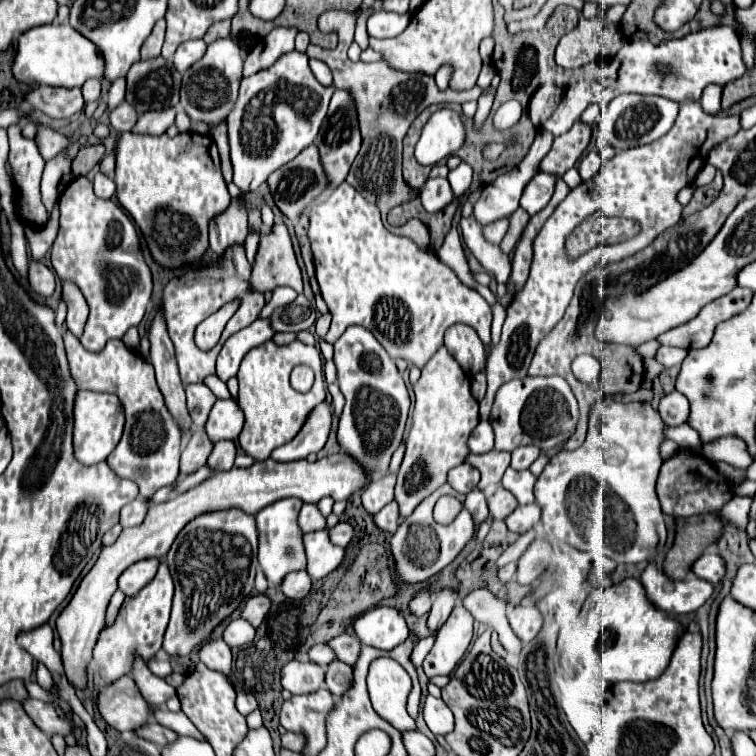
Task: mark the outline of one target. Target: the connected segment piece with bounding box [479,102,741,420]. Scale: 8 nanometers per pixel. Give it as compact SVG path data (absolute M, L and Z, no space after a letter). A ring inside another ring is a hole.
M683 102L675 126L659 140L635 148L617 152L609 162L605 162L597 176L587 182L581 182L569 192L569 196L555 208L551 218L545 222L541 232L533 242L533 262L525 286L515 294L513 302L507 308L507 318L503 324L503 334L499 346L493 346L487 360L487 394L479 402L481 420L489 420L493 398L497 390L513 380L525 378L531 364L537 344L551 332L571 298L577 282L599 262L619 262L621 258L633 256L635 252L649 246L663 230L675 226L681 220L683 206L677 200L681 188L691 186L699 170L705 166L711 150L721 146L727 138L735 136L741 130L739 114L707 114L699 102ZM593 212L603 212L607 218L629 218L641 226L641 232L619 244L603 244L583 252L579 258L569 258L567 254L567 236L575 232Z

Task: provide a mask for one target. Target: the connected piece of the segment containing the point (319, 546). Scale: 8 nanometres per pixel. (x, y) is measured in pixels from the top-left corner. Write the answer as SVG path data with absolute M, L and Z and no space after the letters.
M327 530L309 532L303 536L303 542L307 550L307 572L313 580L321 580L337 570L345 558L345 548L335 546Z

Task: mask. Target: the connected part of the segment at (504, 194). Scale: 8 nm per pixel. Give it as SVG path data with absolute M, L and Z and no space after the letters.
M539 130L529 154L521 160L521 164L515 170L499 176L489 186L485 186L483 196L475 204L473 216L479 218L479 222L483 224L491 224L499 218L511 216L519 208L523 186L539 172L539 162L549 152L551 144L553 136L547 130Z

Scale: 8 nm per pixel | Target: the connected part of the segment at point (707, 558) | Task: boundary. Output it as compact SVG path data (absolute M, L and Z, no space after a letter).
M707 552L699 562L695 562L693 572L711 584L717 584L725 576L725 560L717 552Z

